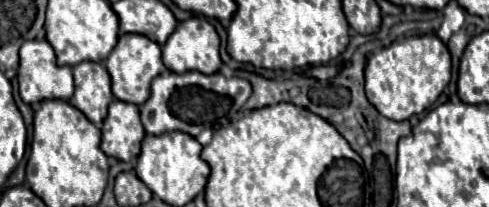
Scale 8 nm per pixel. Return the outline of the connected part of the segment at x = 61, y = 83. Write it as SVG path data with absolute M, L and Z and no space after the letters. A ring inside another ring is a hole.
M26 40L20 46L20 68L18 68L20 98L26 104L40 100L70 100L74 94L74 80L70 66L58 66L56 54L46 40Z

